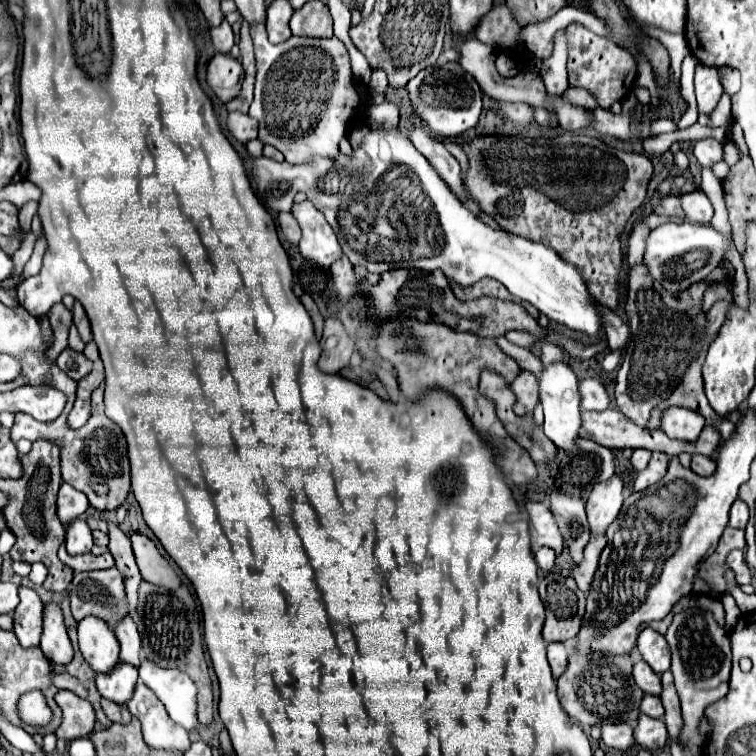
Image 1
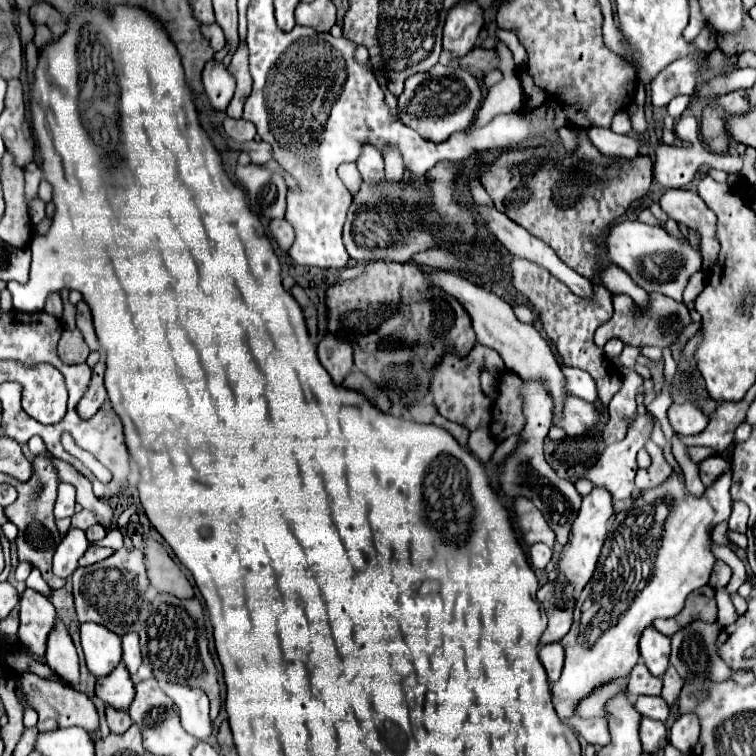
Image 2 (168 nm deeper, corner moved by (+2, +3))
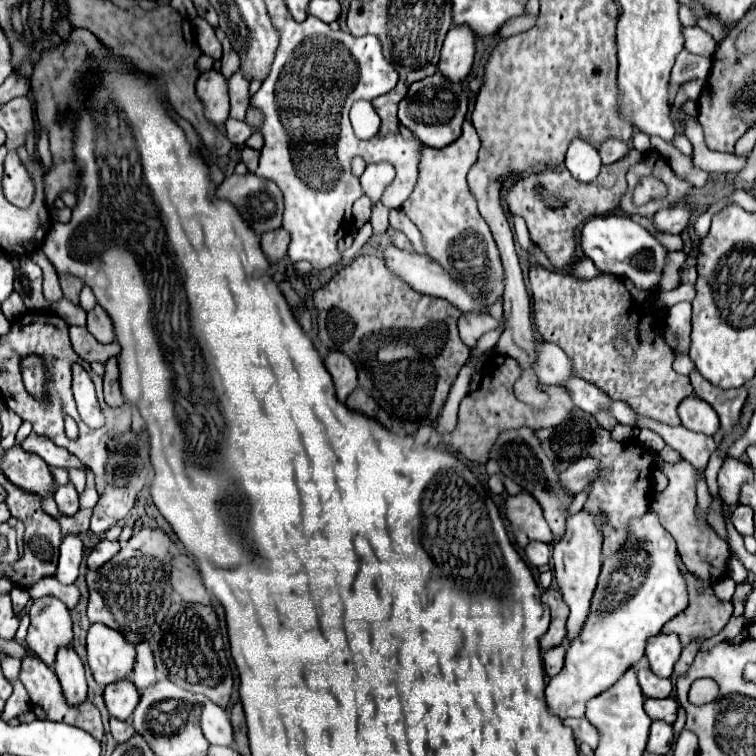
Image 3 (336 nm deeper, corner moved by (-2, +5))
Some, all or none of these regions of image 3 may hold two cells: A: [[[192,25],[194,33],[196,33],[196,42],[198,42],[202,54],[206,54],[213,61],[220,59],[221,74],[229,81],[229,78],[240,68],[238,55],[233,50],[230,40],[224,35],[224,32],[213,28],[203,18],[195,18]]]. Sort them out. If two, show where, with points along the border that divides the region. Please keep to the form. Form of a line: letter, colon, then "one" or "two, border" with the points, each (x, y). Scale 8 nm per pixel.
A: two, border (217, 30), (215, 35), (221, 45), (221, 58)

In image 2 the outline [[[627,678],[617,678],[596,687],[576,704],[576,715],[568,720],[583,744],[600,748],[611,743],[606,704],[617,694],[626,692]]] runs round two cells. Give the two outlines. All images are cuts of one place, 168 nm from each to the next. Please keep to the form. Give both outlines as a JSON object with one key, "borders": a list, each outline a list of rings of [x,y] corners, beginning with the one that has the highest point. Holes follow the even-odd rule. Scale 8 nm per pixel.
{"borders":[[[[617,678],[596,687],[588,696],[576,704],[576,717],[586,719],[591,717],[608,717],[606,704],[617,694],[626,692],[627,678]]],[[[570,717],[568,720],[572,730],[580,737],[583,744],[592,744],[600,748],[611,743],[607,717],[578,718]]]]}

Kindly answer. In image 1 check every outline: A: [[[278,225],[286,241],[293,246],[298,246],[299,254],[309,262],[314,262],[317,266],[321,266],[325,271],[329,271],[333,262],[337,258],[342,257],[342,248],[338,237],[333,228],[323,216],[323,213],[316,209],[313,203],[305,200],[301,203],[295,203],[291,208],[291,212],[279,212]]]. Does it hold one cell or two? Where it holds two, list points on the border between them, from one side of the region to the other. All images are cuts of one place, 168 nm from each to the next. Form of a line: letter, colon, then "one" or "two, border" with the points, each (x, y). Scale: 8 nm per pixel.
A: two, border (289, 212), (301, 231), (298, 245)

